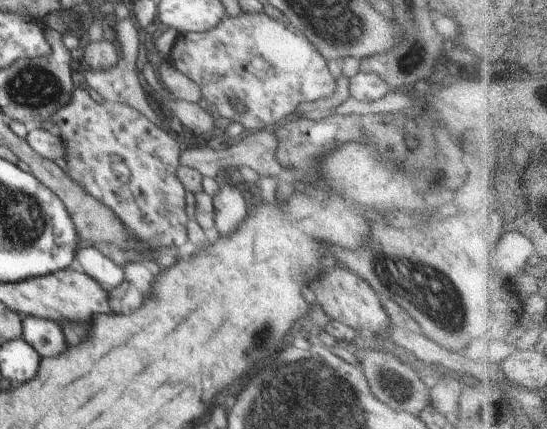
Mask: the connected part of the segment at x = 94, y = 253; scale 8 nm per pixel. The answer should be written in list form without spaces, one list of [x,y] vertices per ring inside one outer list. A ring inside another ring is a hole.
[[[94,246],[81,249],[76,254],[75,266],[97,281],[105,291],[119,287],[125,279],[123,268],[115,265]]]

